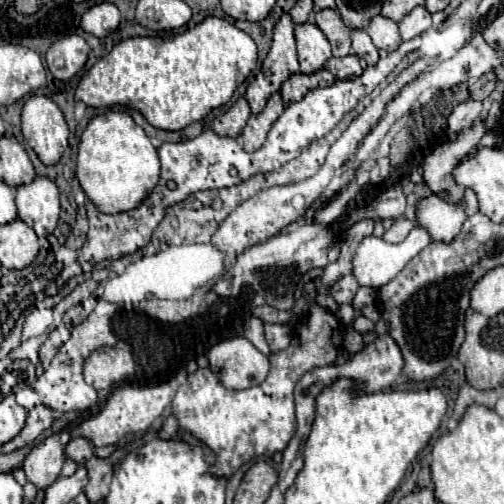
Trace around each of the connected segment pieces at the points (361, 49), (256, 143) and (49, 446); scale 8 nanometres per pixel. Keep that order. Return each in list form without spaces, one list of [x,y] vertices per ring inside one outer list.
[[[351,30],[351,38],[353,38],[353,54],[357,54],[359,58],[373,60],[373,62],[377,60],[377,48],[373,46],[365,30]]]
[[[275,92],[267,100],[267,106],[259,114],[251,114],[249,116],[247,126],[243,128],[243,134],[241,134],[241,146],[243,146],[243,150],[253,152],[253,150],[257,150],[265,142],[271,124],[281,116],[283,108],[285,108],[283,98],[281,98],[279,92]]]
[[[55,432],[31,448],[27,458],[23,460],[23,470],[27,474],[27,480],[45,490],[61,474],[65,460],[67,456],[65,446],[61,444],[61,434]]]

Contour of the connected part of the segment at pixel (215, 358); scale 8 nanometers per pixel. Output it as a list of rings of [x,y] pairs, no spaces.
[[[243,336],[223,340],[207,350],[211,372],[229,390],[245,390],[265,380],[269,360]]]

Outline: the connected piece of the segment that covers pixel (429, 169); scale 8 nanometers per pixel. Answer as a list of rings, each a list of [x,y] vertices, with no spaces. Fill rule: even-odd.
[[[493,102],[493,106],[491,106],[491,110],[489,110],[487,118],[477,120],[469,130],[459,132],[453,140],[439,144],[437,148],[433,148],[433,152],[429,152],[429,156],[425,156],[425,164],[421,164],[421,168],[423,168],[423,178],[425,178],[425,180],[427,180],[427,184],[431,186],[432,193],[445,197],[453,203],[465,203],[465,189],[462,189],[453,180],[453,166],[457,164],[457,160],[459,160],[461,156],[465,156],[471,148],[475,148],[475,146],[479,144],[479,140],[481,140],[487,132],[491,132],[493,128],[497,128],[497,126],[499,126],[499,122],[501,122],[501,102]]]

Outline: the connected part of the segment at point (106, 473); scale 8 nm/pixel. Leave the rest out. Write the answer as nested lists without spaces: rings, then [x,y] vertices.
[[[91,456],[85,464],[89,468],[89,482],[85,486],[85,494],[91,502],[99,502],[109,494],[109,482],[113,478],[113,466],[109,458]]]

